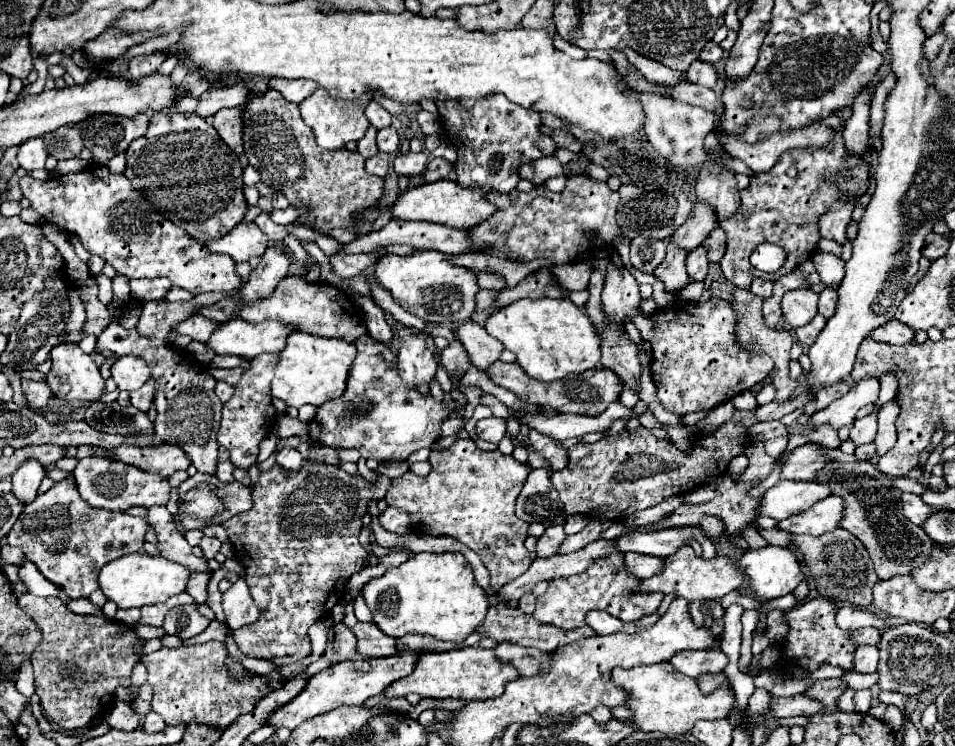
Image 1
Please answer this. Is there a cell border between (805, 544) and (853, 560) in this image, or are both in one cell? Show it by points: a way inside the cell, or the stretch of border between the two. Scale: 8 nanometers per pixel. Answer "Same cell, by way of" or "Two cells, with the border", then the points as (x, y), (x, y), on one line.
Same cell, by way of (825, 553)

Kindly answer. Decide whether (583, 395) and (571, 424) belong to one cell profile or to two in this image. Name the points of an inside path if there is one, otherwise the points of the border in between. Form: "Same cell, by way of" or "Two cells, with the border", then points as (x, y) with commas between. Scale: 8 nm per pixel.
Two cells, with the border (553, 414), (596, 416), (601, 415), (602, 411), (605, 411), (613, 402), (619, 401)

